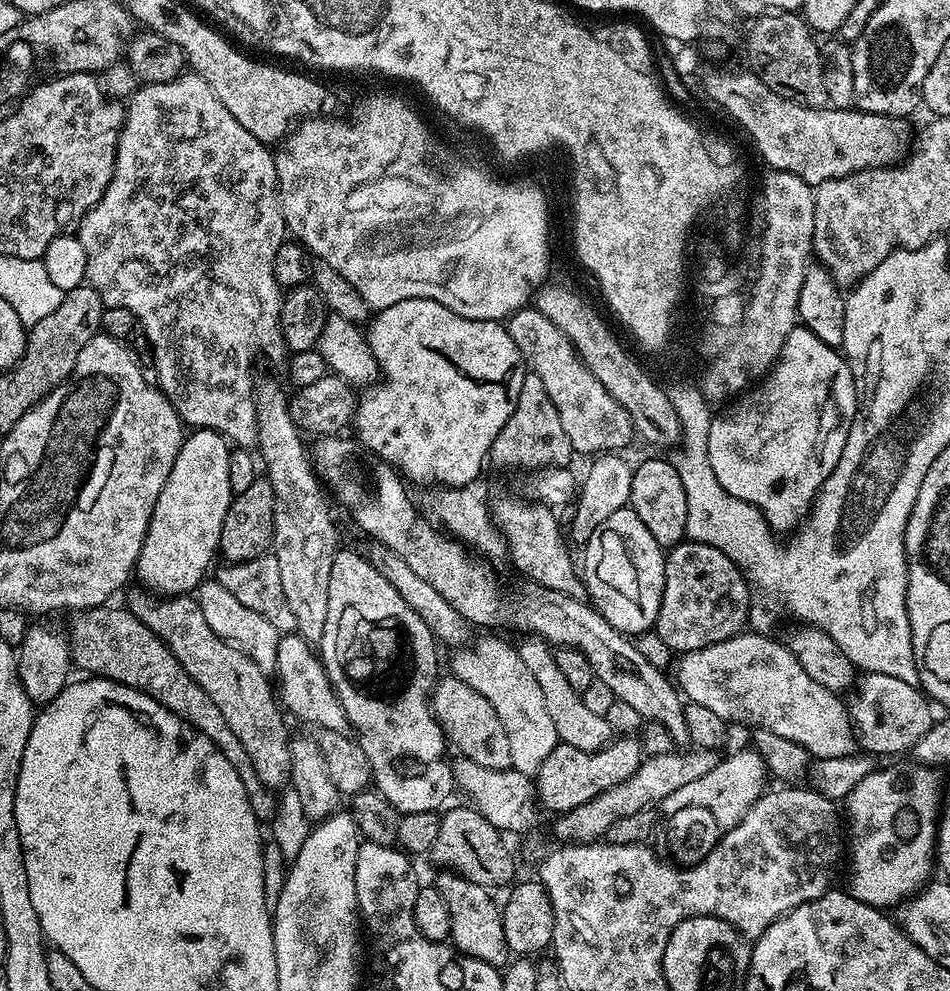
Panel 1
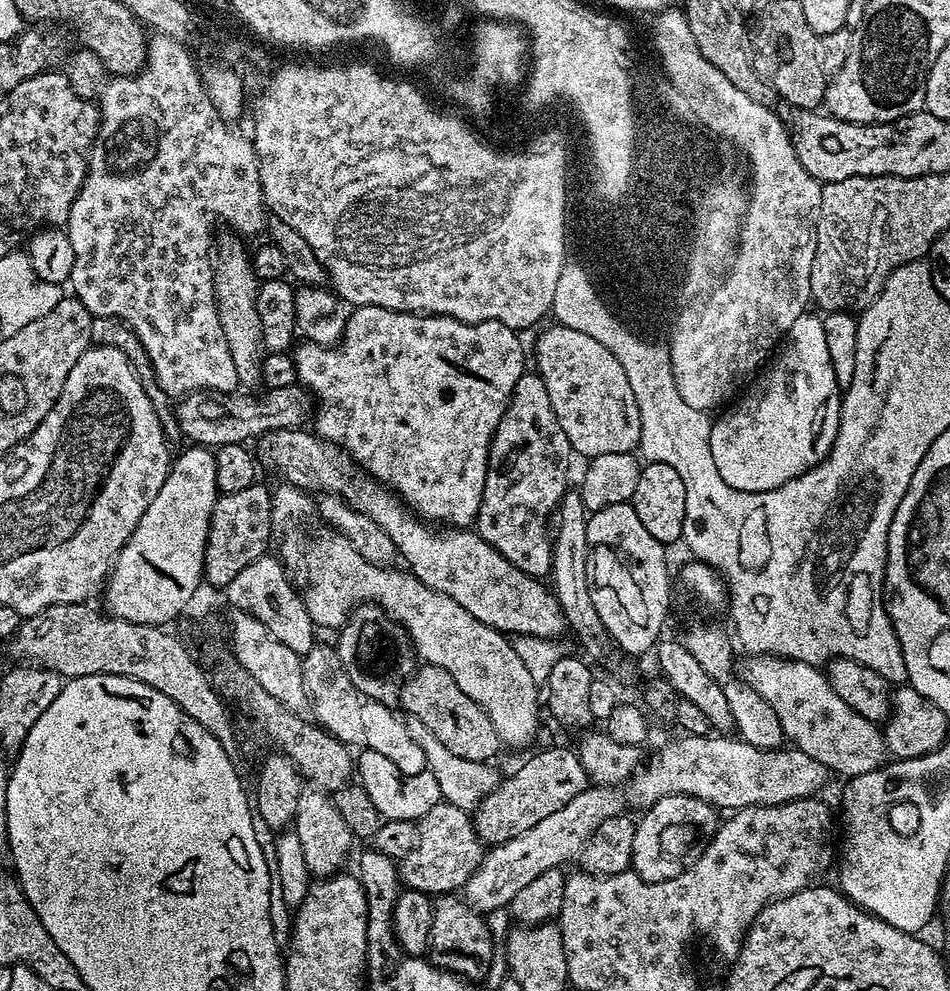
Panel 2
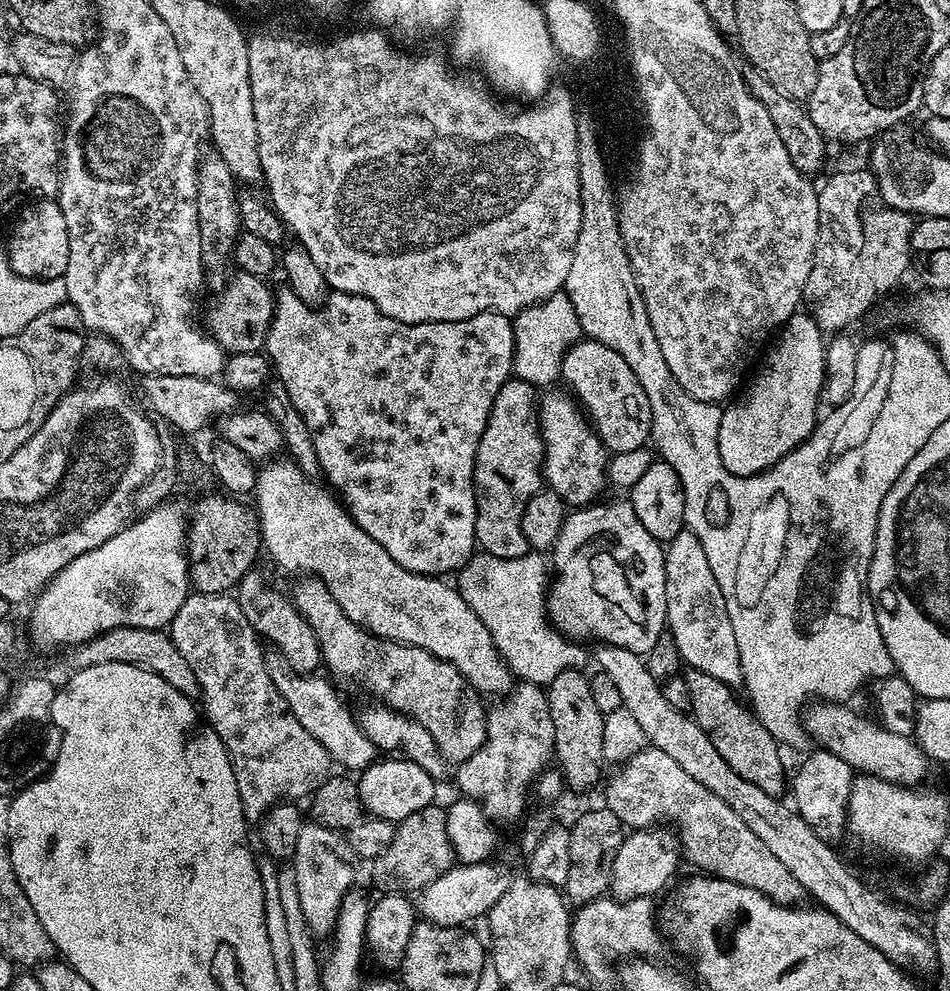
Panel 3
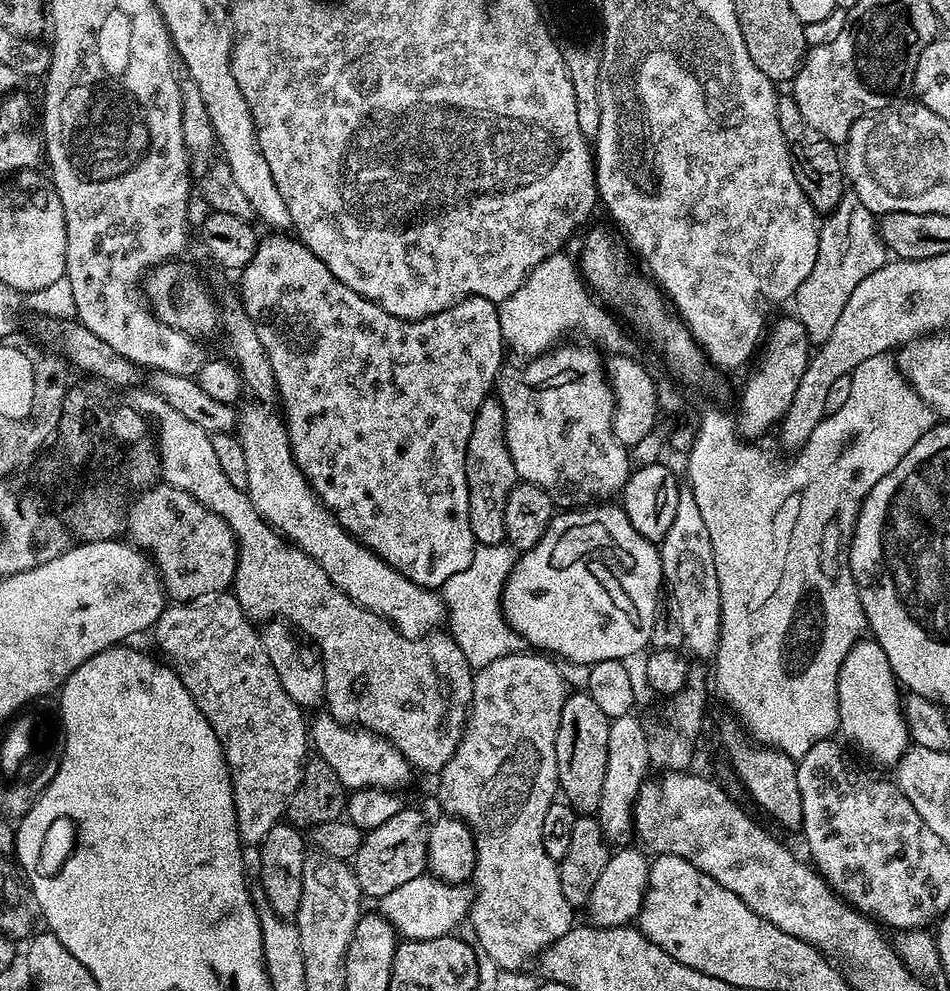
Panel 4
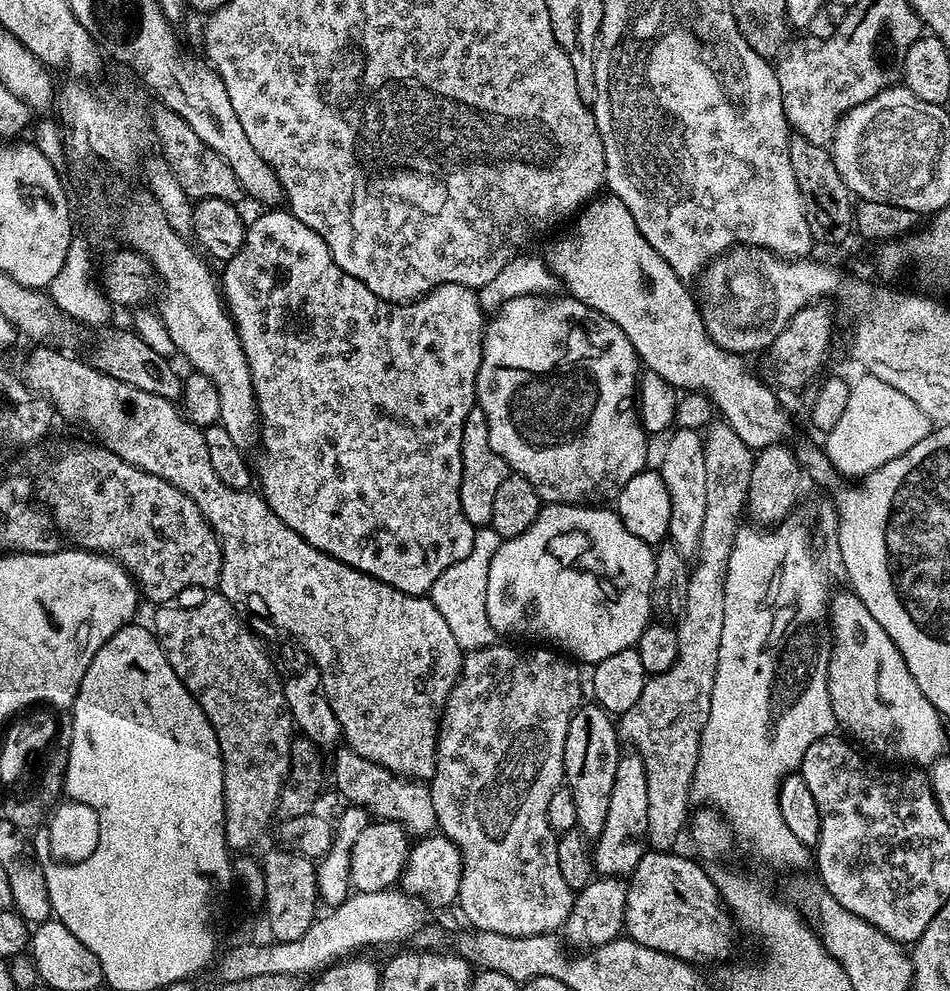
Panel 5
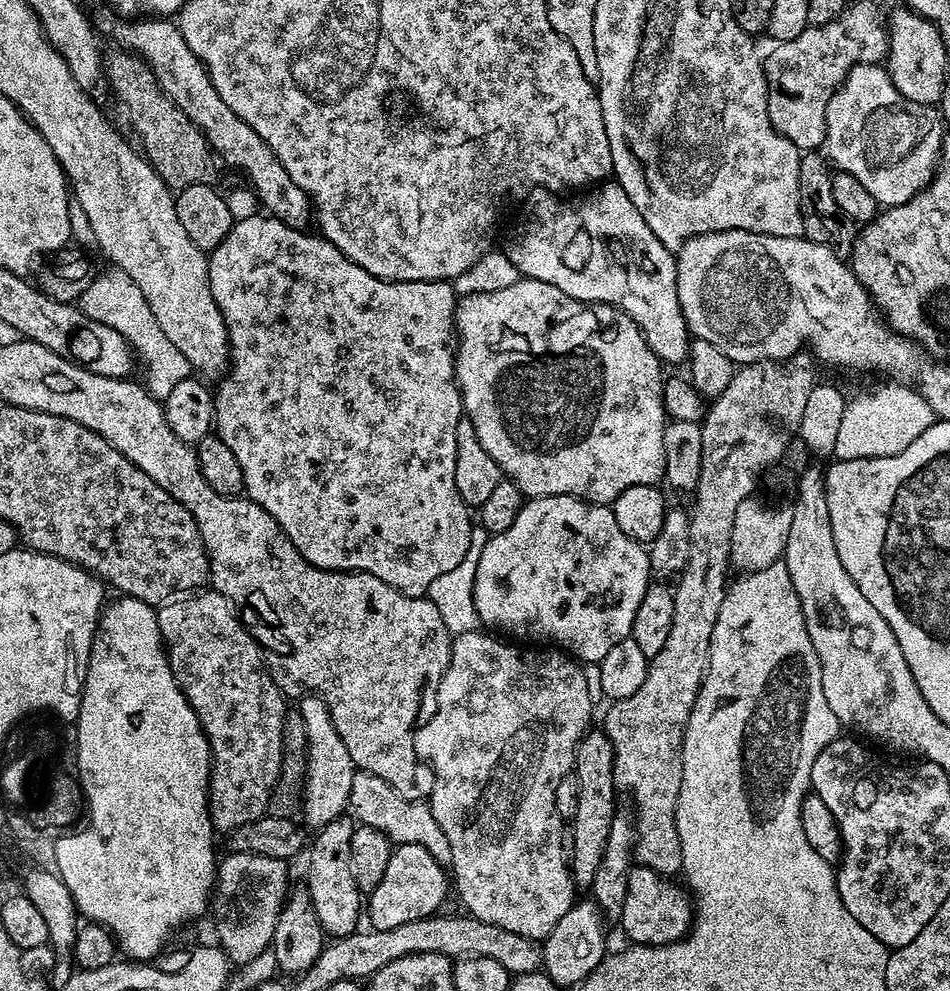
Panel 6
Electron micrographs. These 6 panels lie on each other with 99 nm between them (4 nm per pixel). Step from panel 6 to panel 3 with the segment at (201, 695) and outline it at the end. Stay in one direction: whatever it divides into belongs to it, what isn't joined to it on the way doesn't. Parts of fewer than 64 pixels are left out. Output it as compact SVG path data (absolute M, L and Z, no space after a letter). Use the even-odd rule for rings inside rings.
M193 591L186 598L186 602L182 602L178 614L174 614L170 625L170 635L174 646L182 652L182 657L186 658L186 662L190 664L190 669L194 672L194 678L197 679L197 684L200 687L199 699L204 699L204 708L202 704L203 719L216 731L218 738L222 742L222 746L228 752L228 757L234 770L234 778L238 782L238 798L242 802L244 819L249 822L263 821L264 815L266 815L275 804L281 802L300 802L303 796L305 799L311 797L313 792L317 792L322 786L322 782L328 780L330 773L333 771L334 762L330 758L326 746L322 746L322 742L318 742L318 738L314 738L314 734L306 734L305 728L302 727L302 722L298 722L298 718L294 718L294 714L290 710L290 706L282 698L278 686L274 686L274 682L272 681L272 668L270 664L264 661L264 650L262 648L264 646L262 645L262 641L260 637L257 636L254 626L250 626L250 622L246 622L246 614L242 614L242 606L238 606L235 595L206 594L205 592Z

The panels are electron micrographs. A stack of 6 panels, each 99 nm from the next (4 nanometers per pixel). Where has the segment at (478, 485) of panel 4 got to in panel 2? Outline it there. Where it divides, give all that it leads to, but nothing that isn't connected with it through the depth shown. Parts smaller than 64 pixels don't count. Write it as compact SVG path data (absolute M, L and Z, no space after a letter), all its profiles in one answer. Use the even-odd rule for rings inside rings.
M525 371L514 386L514 394L502 414L502 422L498 422L498 430L494 430L494 438L490 442L486 482L474 528L488 545L502 554L502 558L518 566L518 570L528 576L544 578L552 571L553 537L550 530L548 534L548 515L557 511L560 500L569 491L568 467L572 460L574 453L570 438L566 438L562 425L554 415L554 406L550 406L546 382L542 382L539 372Z

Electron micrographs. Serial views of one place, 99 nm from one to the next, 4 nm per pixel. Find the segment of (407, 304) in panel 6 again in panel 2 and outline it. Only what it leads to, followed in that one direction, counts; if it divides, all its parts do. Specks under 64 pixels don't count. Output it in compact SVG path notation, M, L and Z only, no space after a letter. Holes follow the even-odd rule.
M356 306L348 313L346 330L340 343L329 346L300 342L295 345L291 357L296 367L297 381L312 393L316 403L314 408L316 435L350 453L353 460L372 479L380 481L385 488L392 489L421 520L435 522L437 525L449 528L467 529L469 526L475 525L476 515L482 502L482 490L488 469L488 451L490 450L490 442L494 438L494 430L498 430L498 422L502 422L502 414L514 394L514 386L518 382L518 378L523 376L526 371L524 348L516 336L519 336L517 329L506 326L497 320L467 324L454 319L453 316L395 312L382 306Z

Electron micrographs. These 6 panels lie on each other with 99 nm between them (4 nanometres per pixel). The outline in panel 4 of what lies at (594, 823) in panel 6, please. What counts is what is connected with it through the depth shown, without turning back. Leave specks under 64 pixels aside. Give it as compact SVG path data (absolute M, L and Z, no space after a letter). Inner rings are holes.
M584 690L573 691L562 706L562 718L556 739L559 791L563 799L580 814L596 814L606 780L608 725L610 718L602 714L598 702Z

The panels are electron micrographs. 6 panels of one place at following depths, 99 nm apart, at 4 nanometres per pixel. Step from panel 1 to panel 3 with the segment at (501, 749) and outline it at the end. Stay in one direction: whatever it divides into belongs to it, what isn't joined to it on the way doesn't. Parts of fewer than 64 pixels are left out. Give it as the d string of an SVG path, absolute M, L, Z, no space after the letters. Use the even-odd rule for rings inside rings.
M315 578L297 580L300 581L296 584L296 592L294 591L296 608L304 615L306 622L310 622L320 643L323 667L325 669L328 667L327 671L337 681L349 680L350 683L357 684L362 691L369 692L376 699L373 701L379 702L385 708L393 708L394 711L408 716L418 726L422 726L435 742L440 757L449 765L458 766L466 762L470 754L480 749L486 738L488 725L486 704L483 704L485 701L481 693L472 688L470 682L466 682L466 678L457 668L421 648L411 648L409 644L395 644L393 640L382 640L378 636L373 636L367 628L354 623L350 618L346 618L346 614L342 614L342 608L334 602L334 596L330 594L325 584L321 584Z

